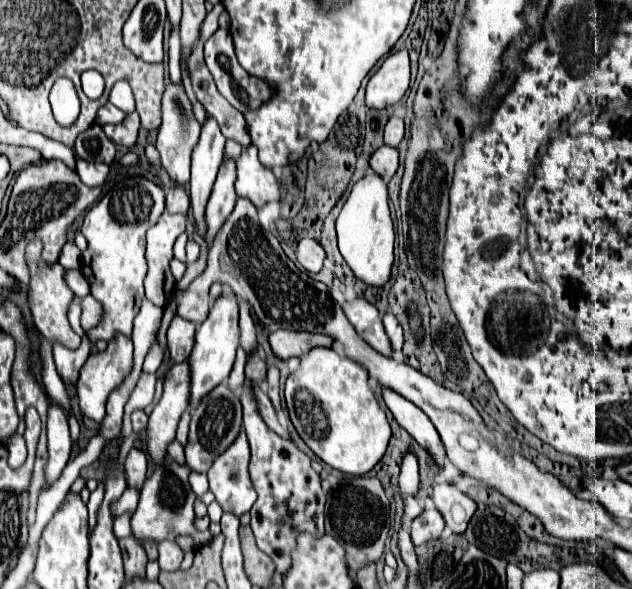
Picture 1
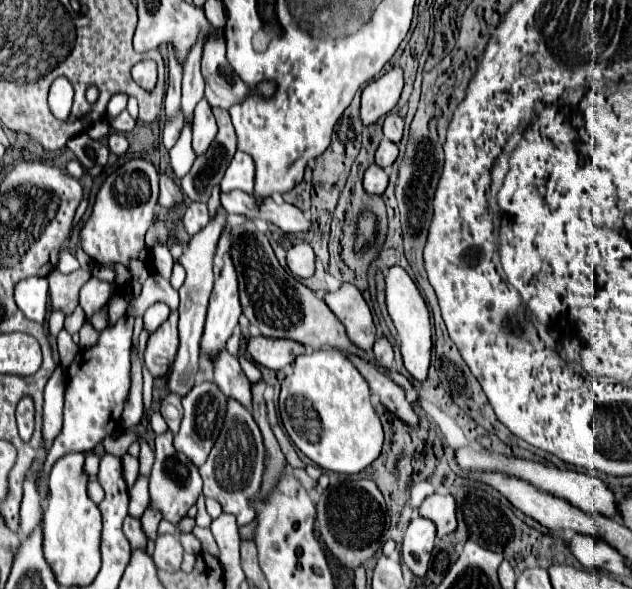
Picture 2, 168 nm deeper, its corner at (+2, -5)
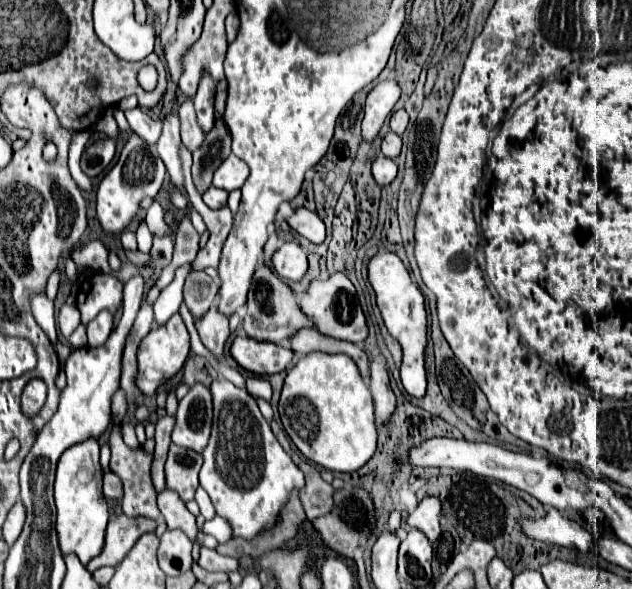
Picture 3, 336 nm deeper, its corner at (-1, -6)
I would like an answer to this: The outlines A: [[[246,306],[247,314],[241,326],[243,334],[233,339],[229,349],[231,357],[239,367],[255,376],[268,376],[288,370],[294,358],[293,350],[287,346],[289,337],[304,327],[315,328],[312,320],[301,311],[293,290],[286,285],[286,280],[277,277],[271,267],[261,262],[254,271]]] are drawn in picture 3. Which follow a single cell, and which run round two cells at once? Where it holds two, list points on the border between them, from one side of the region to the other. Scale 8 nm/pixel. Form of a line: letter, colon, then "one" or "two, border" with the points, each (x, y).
A: two, border (242, 334), (256, 340), (286, 345)

